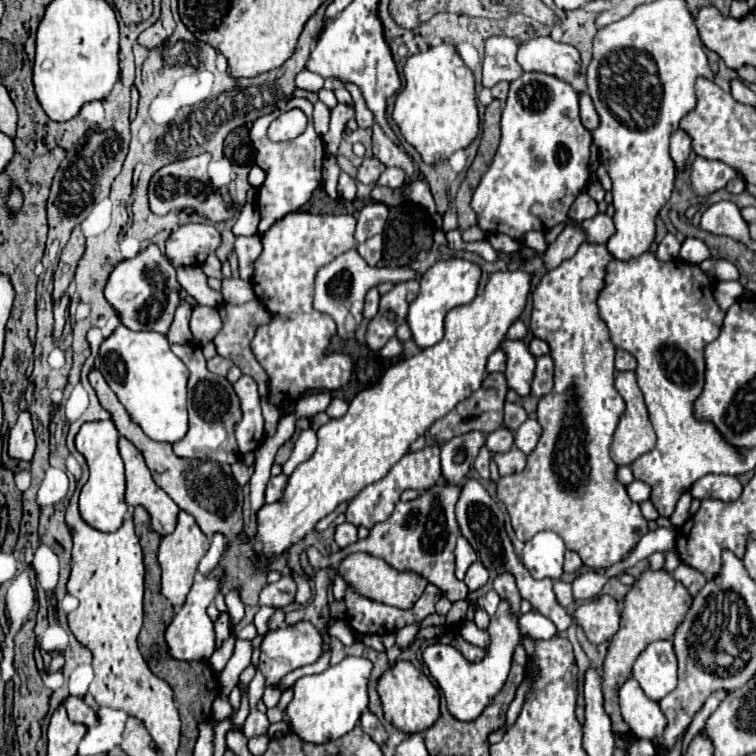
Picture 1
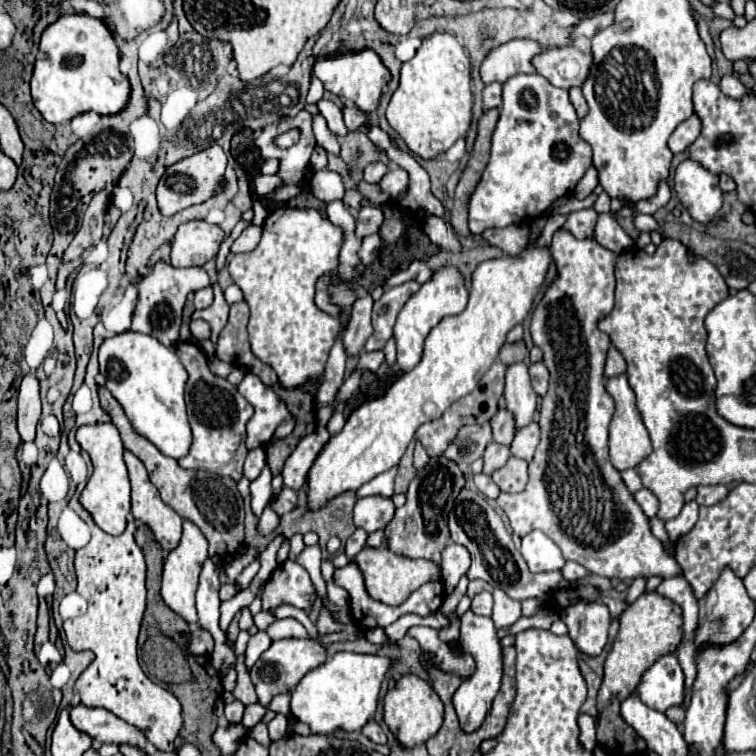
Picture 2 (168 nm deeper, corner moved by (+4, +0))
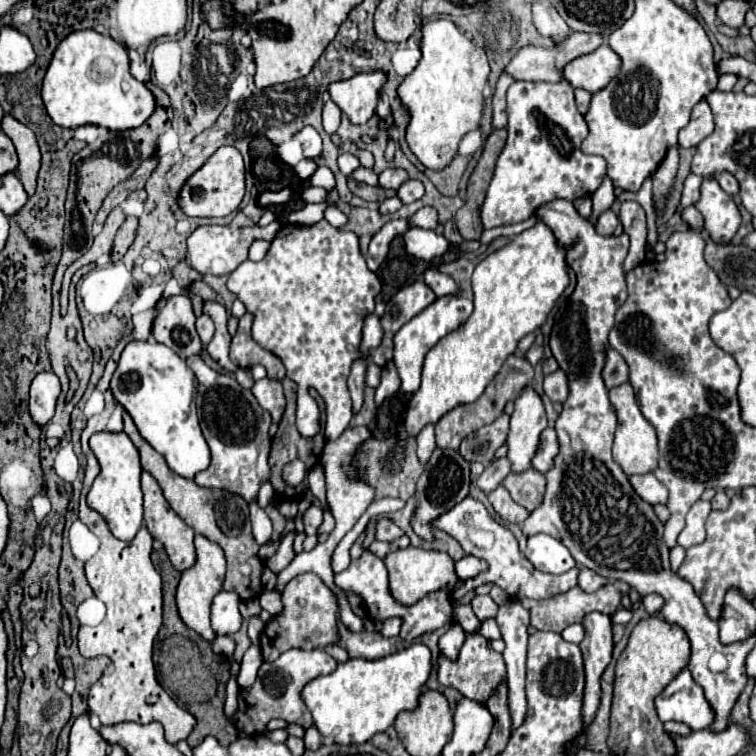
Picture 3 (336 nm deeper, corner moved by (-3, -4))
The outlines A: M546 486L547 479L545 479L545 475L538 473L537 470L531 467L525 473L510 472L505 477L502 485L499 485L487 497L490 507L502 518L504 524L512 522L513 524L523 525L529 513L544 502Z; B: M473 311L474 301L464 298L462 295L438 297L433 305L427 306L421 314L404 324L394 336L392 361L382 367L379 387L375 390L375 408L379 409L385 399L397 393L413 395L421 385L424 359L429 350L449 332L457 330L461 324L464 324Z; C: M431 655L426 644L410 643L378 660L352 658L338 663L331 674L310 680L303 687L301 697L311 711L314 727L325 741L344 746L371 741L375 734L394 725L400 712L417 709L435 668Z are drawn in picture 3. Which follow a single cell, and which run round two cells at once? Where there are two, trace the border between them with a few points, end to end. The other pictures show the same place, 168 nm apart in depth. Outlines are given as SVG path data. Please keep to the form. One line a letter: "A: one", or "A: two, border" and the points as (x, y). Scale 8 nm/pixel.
A: two, border (502, 484), (510, 497), (529, 512)
B: two, border (392, 361), (400, 380), (398, 392)
C: one

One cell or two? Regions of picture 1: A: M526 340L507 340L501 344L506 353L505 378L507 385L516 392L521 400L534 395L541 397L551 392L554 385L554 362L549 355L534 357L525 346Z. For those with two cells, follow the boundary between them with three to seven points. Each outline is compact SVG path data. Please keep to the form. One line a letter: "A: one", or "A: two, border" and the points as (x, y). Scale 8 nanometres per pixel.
A: two, border (536, 358), (530, 386), (531, 394)

